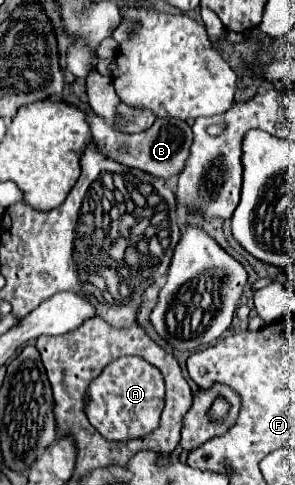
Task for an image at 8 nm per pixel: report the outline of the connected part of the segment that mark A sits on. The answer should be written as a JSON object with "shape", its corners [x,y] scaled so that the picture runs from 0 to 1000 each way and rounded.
{"shape":[[[410,734],[403,742],[383,742],[295,800],[302,808],[302,837],[295,837],[295,862],[315,874],[322,887],[342,891],[342,899],[356,907],[376,911],[437,911],[458,903],[485,903],[498,895],[512,895],[512,887],[525,887],[539,878],[539,858],[553,849],[553,808],[559,808],[559,792],[553,792],[553,771],[498,751],[478,734]]]}

